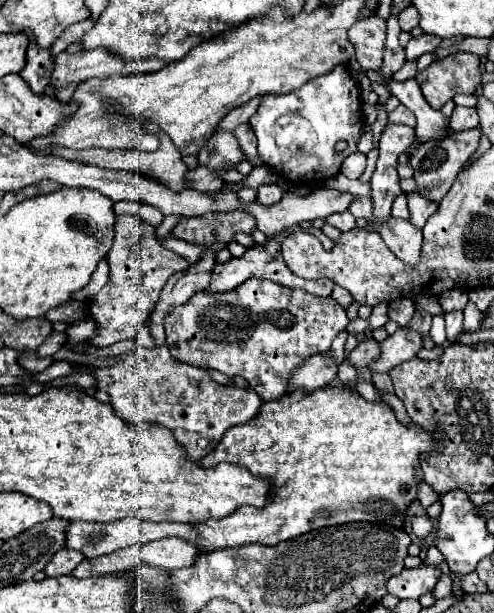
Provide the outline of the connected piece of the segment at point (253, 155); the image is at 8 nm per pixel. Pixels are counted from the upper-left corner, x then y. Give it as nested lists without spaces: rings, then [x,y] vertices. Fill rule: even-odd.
[[[241,124],[236,127],[233,134],[243,149],[247,160],[254,166],[261,166],[263,161],[257,153],[257,139],[249,124]]]

